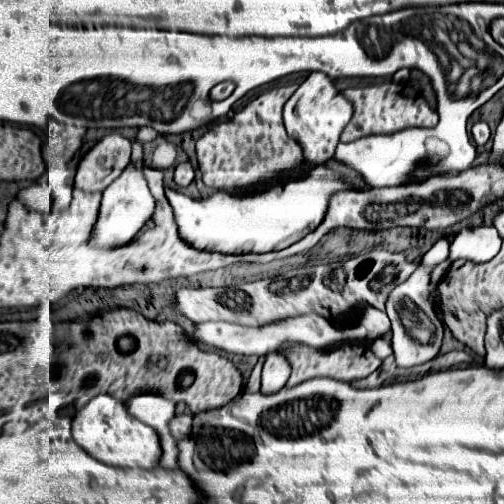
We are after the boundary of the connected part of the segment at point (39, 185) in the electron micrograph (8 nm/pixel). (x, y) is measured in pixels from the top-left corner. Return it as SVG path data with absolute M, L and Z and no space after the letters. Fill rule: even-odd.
M33 182L31 186L27 186L19 192L19 200L29 210L49 212L51 210L51 188L45 182Z

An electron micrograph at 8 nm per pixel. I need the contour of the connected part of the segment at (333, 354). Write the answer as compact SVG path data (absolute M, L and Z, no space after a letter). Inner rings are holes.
M289 342L289 344L285 344L285 350L289 350L289 352L283 352L293 368L291 378L287 382L289 388L297 386L305 380L317 378L317 376L327 376L327 378L335 378L335 380L343 380L343 382L362 379L373 373L382 364L382 360L371 352L371 348L363 346L363 344L345 343L333 350L313 350L313 348L305 348L305 346L291 350L295 346L299 346L299 344Z

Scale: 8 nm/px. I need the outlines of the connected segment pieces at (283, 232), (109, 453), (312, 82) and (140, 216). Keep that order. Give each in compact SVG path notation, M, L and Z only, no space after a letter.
M317 166L309 176L301 180L289 180L283 186L273 186L269 190L251 194L251 196L233 196L229 192L215 192L205 198L205 206L199 206L199 200L193 200L185 194L165 188L165 196L175 210L179 232L183 240L189 240L195 248L225 252L225 254L245 254L245 252L271 252L291 246L301 240L321 220L325 218L325 208L329 206L329 196L333 192L353 188L345 184L335 172Z
M109 394L95 396L83 410L75 414L73 438L81 448L85 448L85 452L89 452L89 456L107 466L151 470L157 468L157 456L161 456L161 446L153 428L133 420L133 416L125 412L123 402L111 398Z
M322 72L309 73L303 84L295 90L295 94L287 100L283 110L287 134L301 144L305 160L311 164L325 164L333 158L339 136L351 116L353 106L349 106L349 100L345 100L341 92L338 93L334 82Z
M131 162L125 168L125 172L111 186L107 186L107 190L103 192L99 216L97 216L97 222L93 226L91 238L89 238L91 246L97 246L97 248L123 246L123 244L131 242L135 238L135 234L151 220L151 216L155 212L155 198L147 186L147 180L141 174L139 166L141 164Z

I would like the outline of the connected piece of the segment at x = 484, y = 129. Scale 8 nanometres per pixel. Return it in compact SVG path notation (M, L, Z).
M475 122L475 126L473 126L471 132L473 132L473 140L475 140L477 146L485 146L487 140L489 140L489 136L491 136L487 122Z

